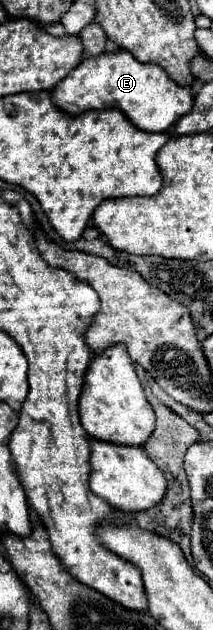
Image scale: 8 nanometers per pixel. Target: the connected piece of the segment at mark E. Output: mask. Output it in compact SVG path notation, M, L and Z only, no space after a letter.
M119 49L119 51L105 51L97 57L85 57L51 93L51 97L55 99L55 105L63 105L65 113L71 115L79 115L81 111L89 111L89 109L107 109L107 107L117 107L121 109L129 121L133 125L137 125L143 131L169 131L169 127L173 127L183 115L191 113L193 103L195 103L195 95L191 91L189 85L177 85L159 65L153 63L141 63L137 61L129 51Z

